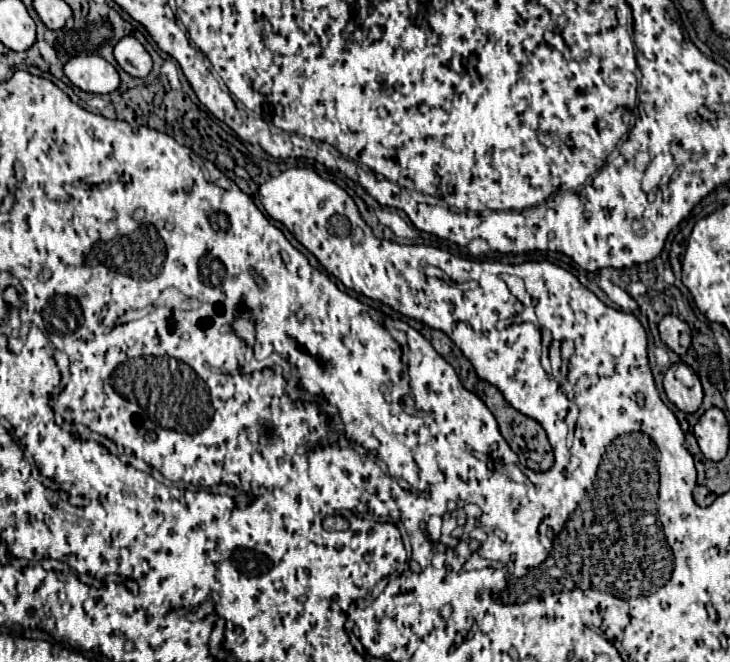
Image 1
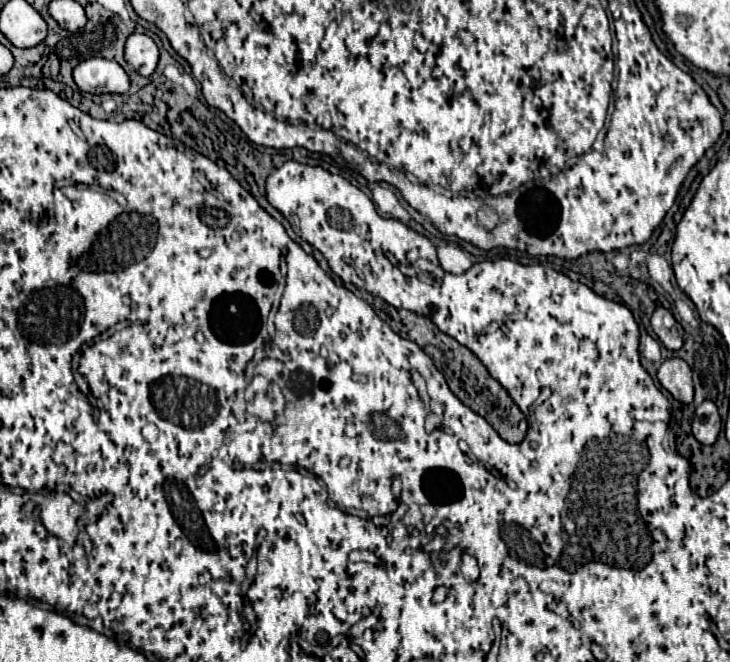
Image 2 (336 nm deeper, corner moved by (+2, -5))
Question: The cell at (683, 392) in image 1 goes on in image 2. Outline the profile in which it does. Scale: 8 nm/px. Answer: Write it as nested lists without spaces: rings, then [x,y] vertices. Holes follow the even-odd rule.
[[[680,358],[666,360],[658,368],[658,380],[678,402],[690,404],[694,400],[692,370],[688,368],[688,364],[684,360],[680,360]]]

